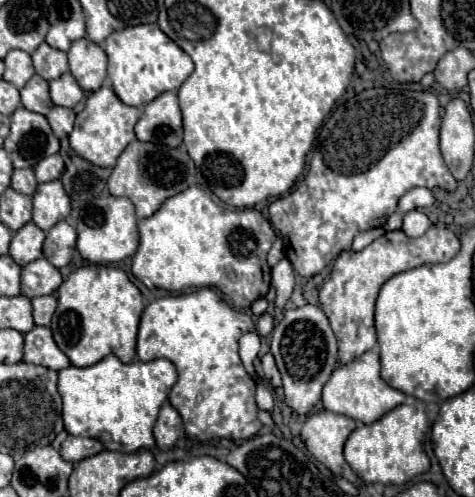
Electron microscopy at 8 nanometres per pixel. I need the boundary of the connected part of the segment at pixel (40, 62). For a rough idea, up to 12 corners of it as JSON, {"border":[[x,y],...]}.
{"border":[[42,43],[32,55],[36,73],[52,81],[68,71],[68,57]]}

